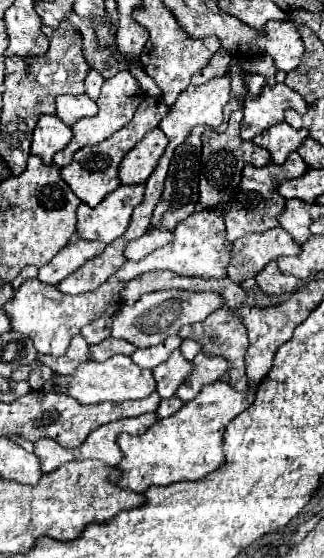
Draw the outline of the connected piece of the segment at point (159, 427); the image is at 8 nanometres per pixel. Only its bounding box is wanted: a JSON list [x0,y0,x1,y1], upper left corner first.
[117,381,256,493]

